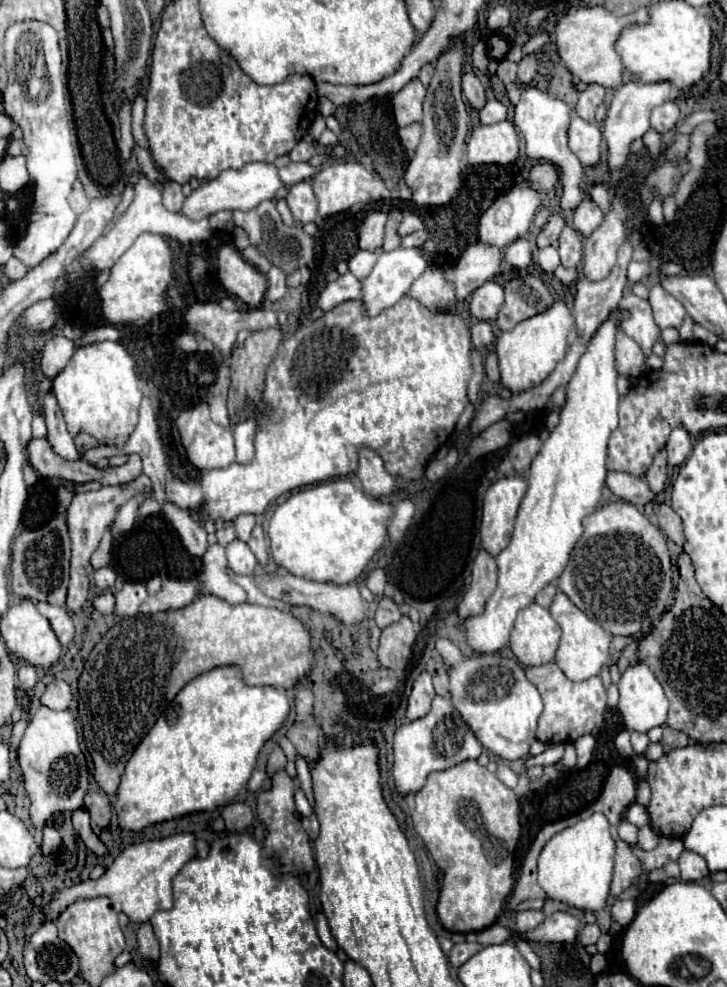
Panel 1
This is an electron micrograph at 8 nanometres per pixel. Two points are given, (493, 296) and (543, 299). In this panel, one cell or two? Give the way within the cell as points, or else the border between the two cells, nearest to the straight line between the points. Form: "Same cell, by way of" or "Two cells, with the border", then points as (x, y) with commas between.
Two cells, with the border (494, 324), (498, 316), (499, 308), (503, 305), (504, 302), (503, 283)

